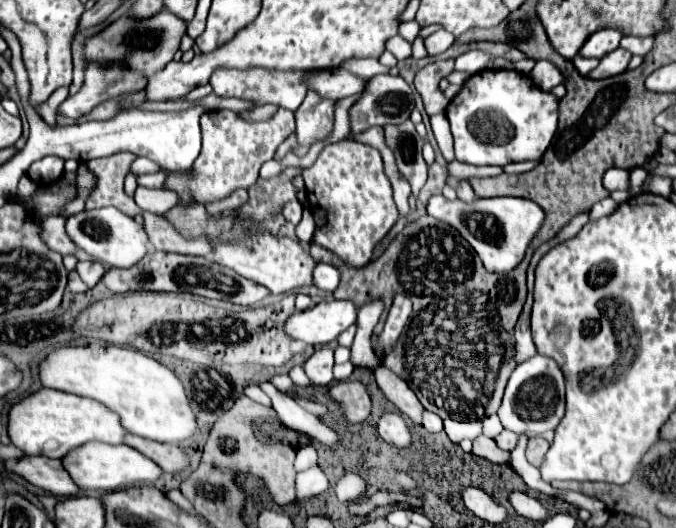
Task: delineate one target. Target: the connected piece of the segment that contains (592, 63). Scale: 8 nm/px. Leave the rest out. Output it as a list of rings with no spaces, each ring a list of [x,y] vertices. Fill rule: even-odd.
[[[576,55],[576,57],[572,59],[572,63],[574,63],[574,67],[576,67],[582,75],[588,75],[588,71],[592,71],[600,61],[598,61],[598,59],[586,59],[586,57]]]

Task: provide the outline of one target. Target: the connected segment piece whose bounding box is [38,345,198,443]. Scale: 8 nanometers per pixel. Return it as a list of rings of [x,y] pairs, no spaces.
[[[84,345],[84,347],[58,347],[48,355],[48,359],[40,361],[38,365],[38,377],[42,387],[60,389],[66,393],[82,395],[96,399],[98,403],[104,403],[110,411],[116,411],[120,415],[122,427],[138,437],[146,437],[160,443],[180,443],[184,439],[190,439],[196,433],[196,417],[190,409],[190,403],[194,401],[186,389],[182,387],[182,381],[164,365],[160,365],[156,359],[134,351],[134,349],[122,349],[116,345]]]

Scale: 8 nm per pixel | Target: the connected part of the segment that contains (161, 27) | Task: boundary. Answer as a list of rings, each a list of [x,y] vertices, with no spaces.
[[[168,9],[150,19],[132,19],[130,15],[120,17],[112,25],[108,25],[102,33],[86,39],[84,55],[86,61],[124,61],[136,71],[142,71],[146,77],[162,69],[168,61],[172,61],[174,53],[180,49],[180,41],[186,35],[186,23],[172,15]]]

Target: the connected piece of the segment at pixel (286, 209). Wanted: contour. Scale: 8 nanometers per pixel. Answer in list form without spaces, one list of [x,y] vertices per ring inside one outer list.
[[[288,201],[282,205],[280,213],[284,215],[286,221],[290,221],[292,225],[298,225],[300,223],[300,217],[302,217],[302,205],[298,201]]]

